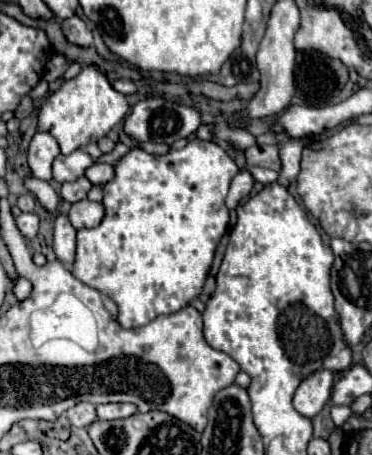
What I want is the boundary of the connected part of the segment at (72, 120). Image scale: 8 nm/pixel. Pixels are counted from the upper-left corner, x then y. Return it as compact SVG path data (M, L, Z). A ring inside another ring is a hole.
M84 66L76 78L64 82L44 100L36 130L52 134L62 154L72 154L74 150L84 148L88 142L98 142L104 138L124 118L126 110L126 98L112 88L110 80L96 66Z

